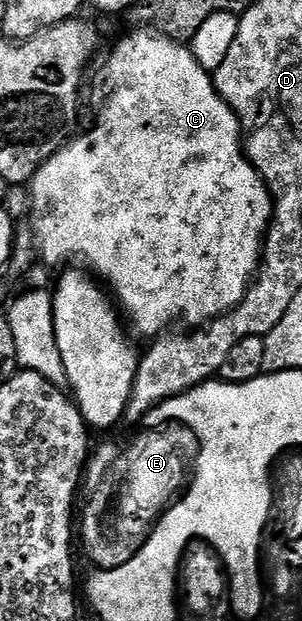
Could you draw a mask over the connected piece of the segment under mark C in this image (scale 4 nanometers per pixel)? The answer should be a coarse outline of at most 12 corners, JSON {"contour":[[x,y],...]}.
{"contour":[[120,39],[28,183],[133,333],[250,290],[274,198],[189,45]]}

